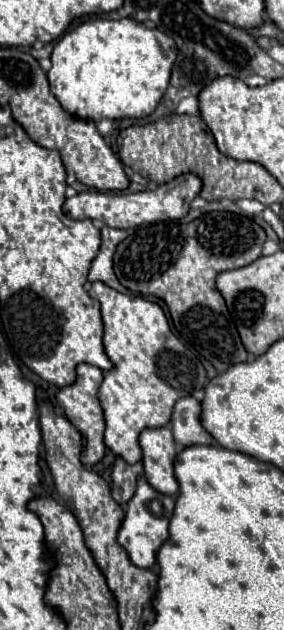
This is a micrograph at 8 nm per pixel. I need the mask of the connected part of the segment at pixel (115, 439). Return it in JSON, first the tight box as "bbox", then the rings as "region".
{"bbox":[90,282,208,464],"region":[[[94,282],[90,288],[90,296],[100,302],[102,308],[102,320],[104,320],[104,350],[108,358],[114,362],[114,368],[104,376],[104,382],[98,390],[104,416],[106,416],[106,432],[104,442],[106,446],[124,458],[130,464],[136,464],[142,460],[142,448],[138,444],[138,436],[146,428],[162,428],[170,424],[170,414],[174,410],[174,402],[178,398],[186,398],[196,390],[204,390],[208,378],[204,366],[198,362],[198,358],[170,332],[168,320],[164,316],[164,310],[148,302],[140,296],[130,296],[112,290],[104,282]]]}

